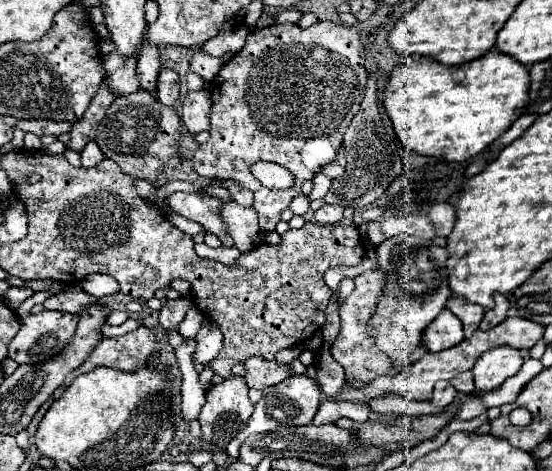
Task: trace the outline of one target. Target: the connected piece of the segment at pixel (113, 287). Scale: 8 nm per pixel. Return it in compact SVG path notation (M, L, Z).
M92 273L92 275L86 277L86 279L82 279L82 281L80 281L80 287L82 287L86 293L90 293L92 297L98 297L98 299L120 291L118 283L116 283L110 275L96 275L96 273Z

